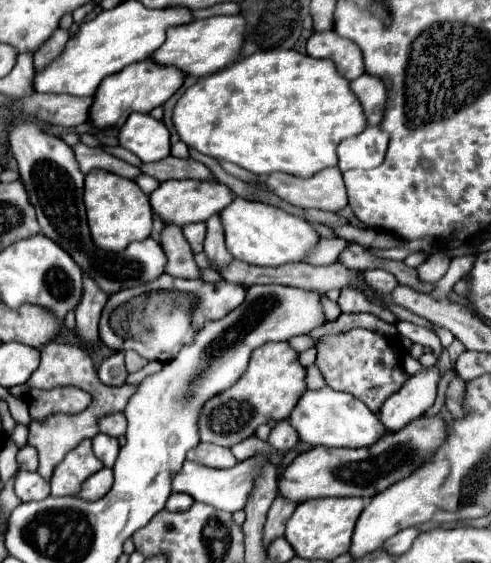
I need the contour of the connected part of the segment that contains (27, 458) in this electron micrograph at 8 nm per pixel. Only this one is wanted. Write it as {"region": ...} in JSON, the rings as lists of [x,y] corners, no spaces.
{"region":[[[23,446],[17,452],[17,464],[23,470],[37,470],[37,450],[33,446]]]}

